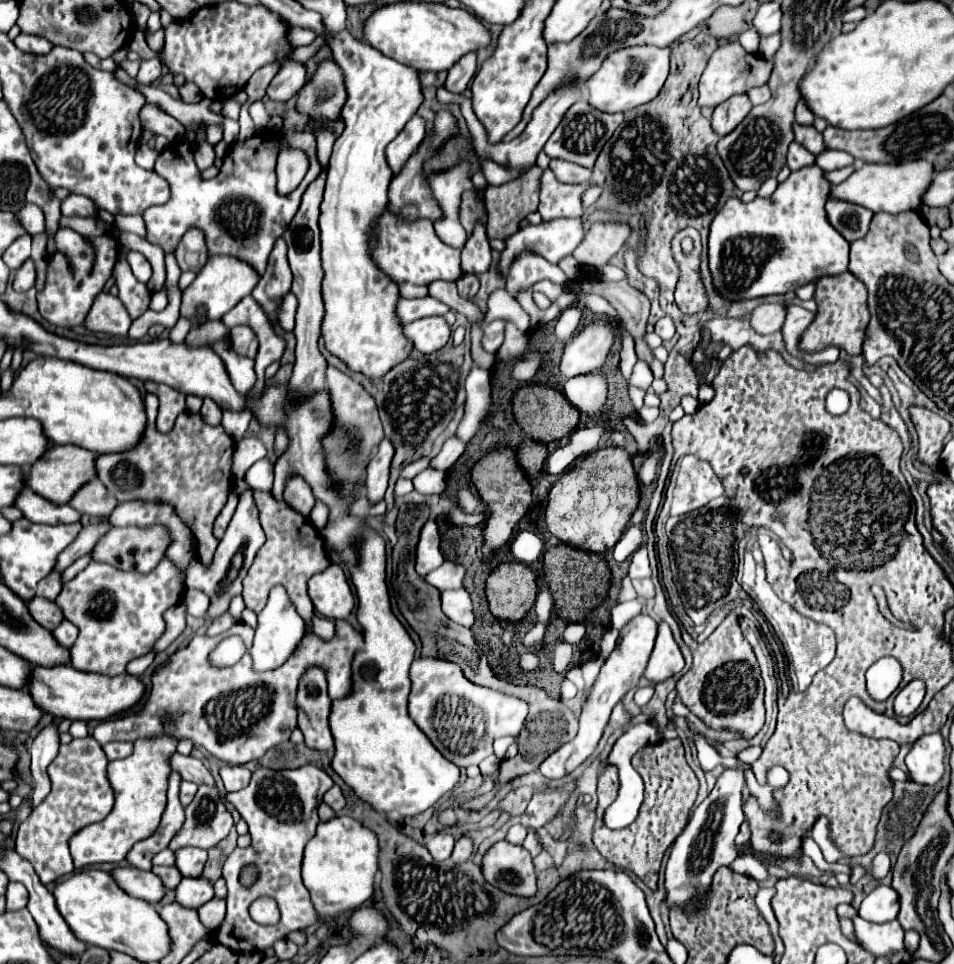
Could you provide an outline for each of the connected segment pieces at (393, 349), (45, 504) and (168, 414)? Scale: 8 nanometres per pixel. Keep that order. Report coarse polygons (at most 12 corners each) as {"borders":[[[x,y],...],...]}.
{"borders":[[[330,39],[346,123],[322,231],[326,349],[382,377],[412,349],[370,243],[418,73]],[[26,489],[18,509],[28,521],[46,525],[78,523],[70,505],[56,503]],[[146,383],[146,391],[160,399],[158,431],[170,431],[184,411],[180,391]]]}

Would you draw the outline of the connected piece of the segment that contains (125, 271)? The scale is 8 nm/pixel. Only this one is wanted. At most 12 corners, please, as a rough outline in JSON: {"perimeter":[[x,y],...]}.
{"perimeter":[[120,251],[114,277],[118,295],[132,319],[150,307],[150,289],[140,283],[126,251]]}

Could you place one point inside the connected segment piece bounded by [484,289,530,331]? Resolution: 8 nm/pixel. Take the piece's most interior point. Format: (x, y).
(500, 305)

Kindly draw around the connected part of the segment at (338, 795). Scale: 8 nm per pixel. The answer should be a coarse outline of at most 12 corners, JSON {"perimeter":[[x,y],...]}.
{"perimeter":[[338,785],[324,795],[324,803],[336,813],[344,809],[346,799]]}

